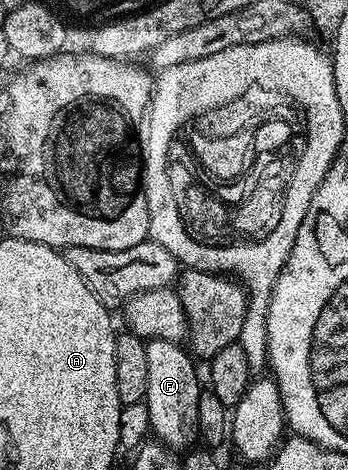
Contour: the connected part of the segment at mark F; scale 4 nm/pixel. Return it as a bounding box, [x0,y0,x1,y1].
[144,341,203,451]

